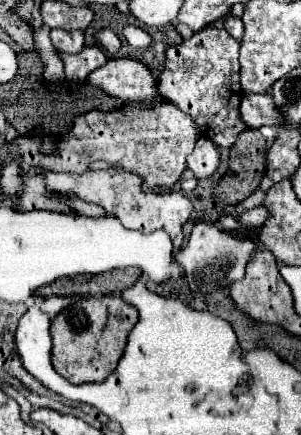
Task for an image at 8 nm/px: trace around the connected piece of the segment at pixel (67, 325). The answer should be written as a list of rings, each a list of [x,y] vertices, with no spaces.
[[[82,297],[62,309],[50,327],[52,335],[52,365],[70,383],[104,381],[124,353],[126,337],[138,321],[138,311],[122,297]]]

